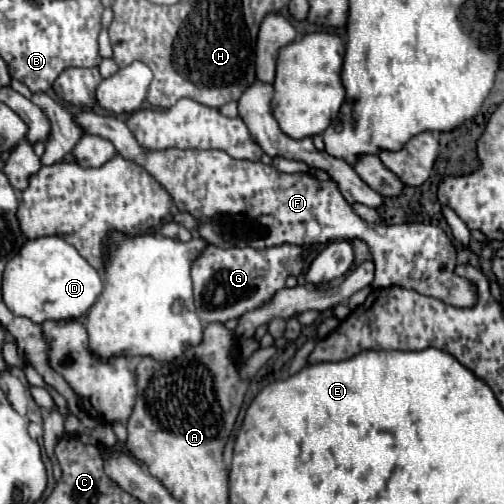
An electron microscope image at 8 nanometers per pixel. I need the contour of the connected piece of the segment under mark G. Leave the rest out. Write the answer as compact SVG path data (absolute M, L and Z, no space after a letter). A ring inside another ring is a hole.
M291 243L267 249L221 249L215 245L207 245L205 251L191 263L195 313L205 323L225 323L229 319L239 319L245 311L253 311L255 307L267 303L271 295L275 295L275 291L285 287L285 279L289 275L297 277L303 267L305 259L301 259L301 247Z

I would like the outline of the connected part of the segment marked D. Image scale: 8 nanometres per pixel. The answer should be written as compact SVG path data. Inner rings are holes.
M39 237L27 241L3 273L3 301L13 315L43 323L47 319L79 319L103 291L99 273L63 237Z

